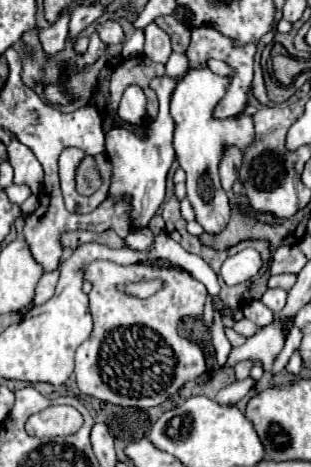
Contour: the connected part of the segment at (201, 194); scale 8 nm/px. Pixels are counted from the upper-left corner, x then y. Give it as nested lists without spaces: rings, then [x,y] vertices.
[[[193,69],[189,71],[183,81],[177,83],[173,97],[171,97],[171,115],[175,119],[175,151],[177,151],[177,161],[183,167],[183,171],[187,173],[187,199],[195,211],[195,221],[205,229],[205,233],[221,233],[227,223],[229,223],[229,199],[227,193],[223,191],[221,183],[219,183],[219,161],[221,161],[221,153],[225,145],[235,145],[239,149],[243,149],[243,145],[251,145],[253,141],[253,121],[249,115],[243,117],[231,117],[231,119],[215,119],[213,117],[213,109],[215,105],[223,99],[223,93],[227,89],[227,77],[219,77],[215,75],[211,69]]]

